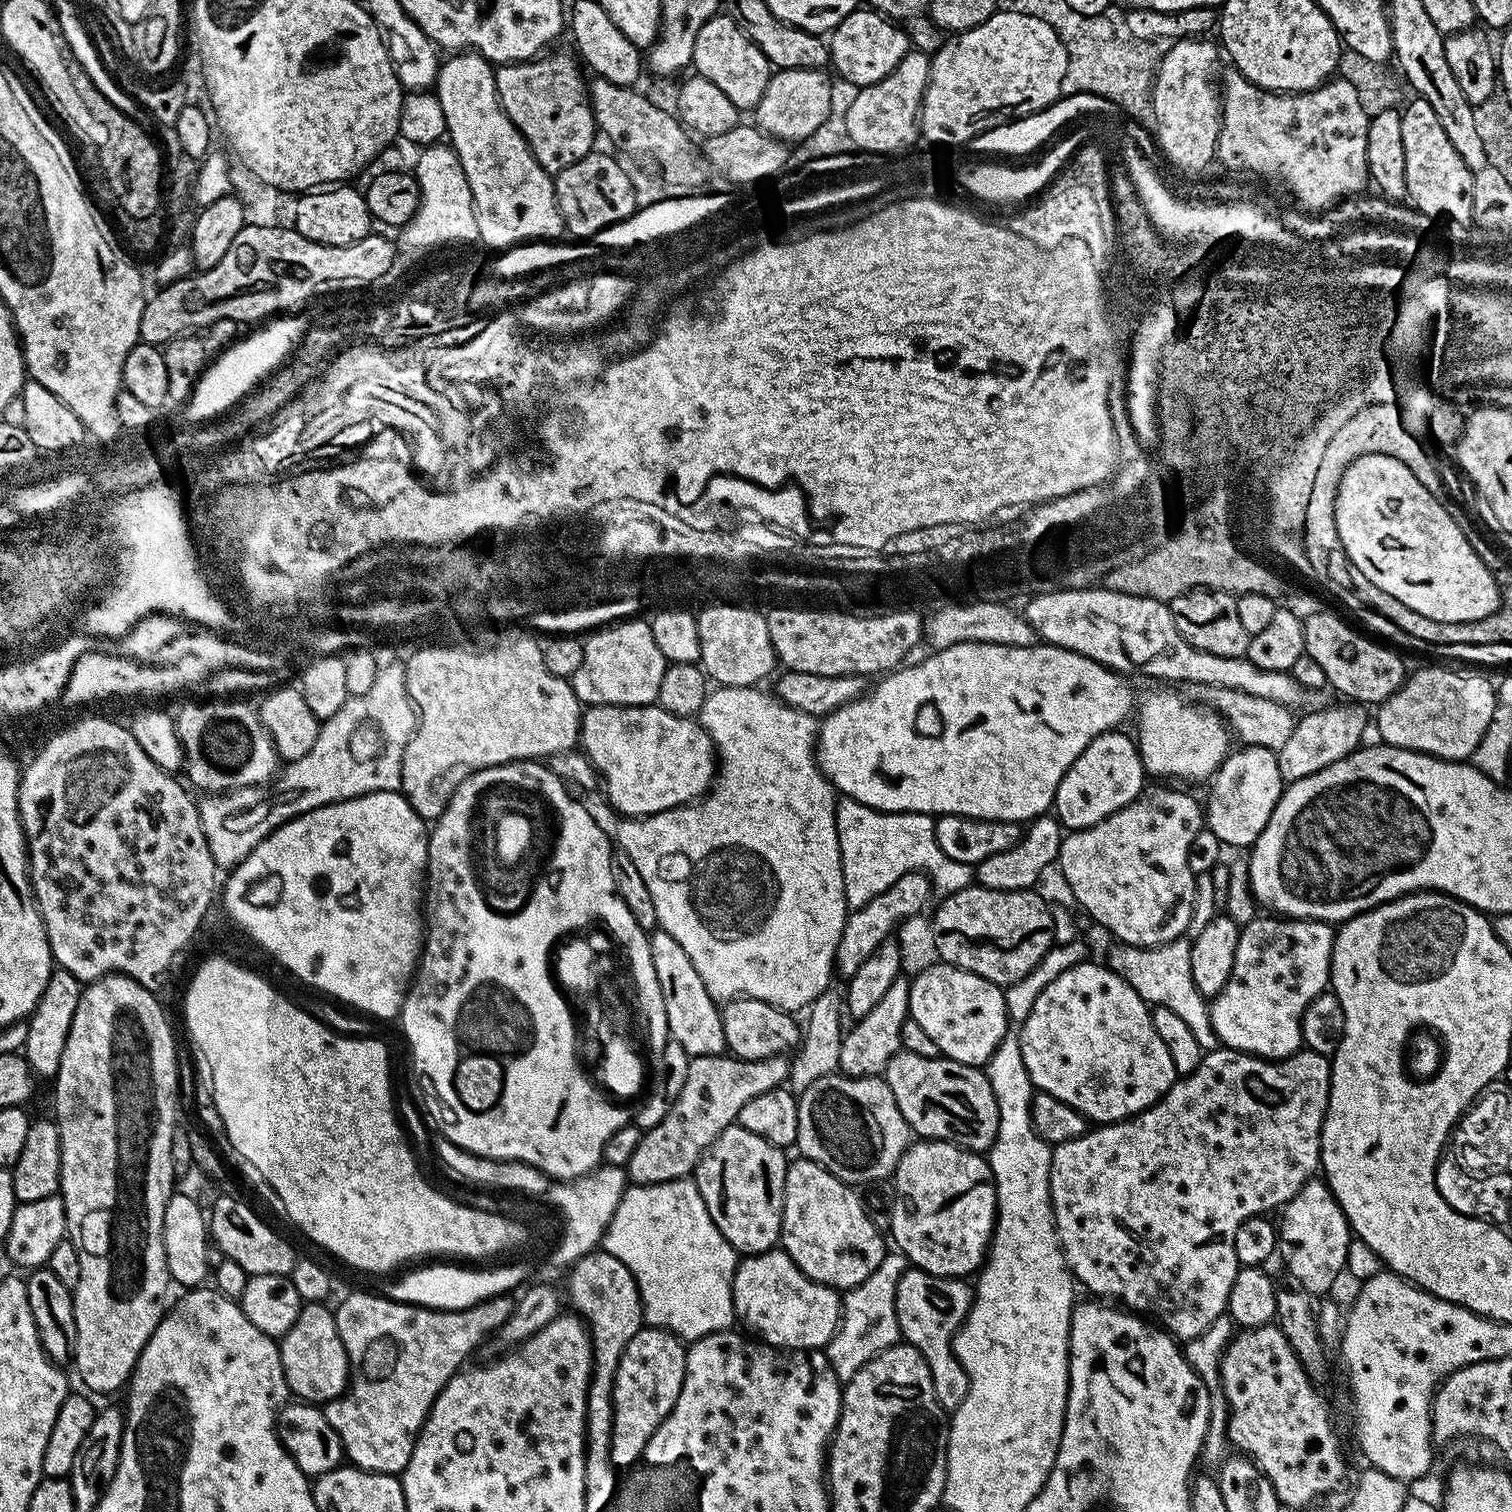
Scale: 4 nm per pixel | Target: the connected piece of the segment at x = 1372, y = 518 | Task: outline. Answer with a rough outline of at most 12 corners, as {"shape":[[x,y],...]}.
{"shape":[[1398,458],[1336,487],[1350,562],[1434,622],[1474,622],[1482,558]]}

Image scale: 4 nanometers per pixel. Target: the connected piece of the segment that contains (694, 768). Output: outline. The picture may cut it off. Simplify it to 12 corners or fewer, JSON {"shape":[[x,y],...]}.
{"shape":[[588,706],[579,747],[624,818],[699,801],[718,753],[695,719]]}

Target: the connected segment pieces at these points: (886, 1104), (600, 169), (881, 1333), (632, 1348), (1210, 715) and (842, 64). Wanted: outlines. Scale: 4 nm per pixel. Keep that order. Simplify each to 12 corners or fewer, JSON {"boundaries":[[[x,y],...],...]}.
{"boundaries":[[[880,1076],[799,1093],[795,1147],[846,1185],[888,1180],[913,1140]],[[593,150],[555,173],[567,235],[592,238],[637,211],[636,188]],[[899,1250],[842,1296],[840,1327],[826,1345],[846,1382],[901,1339]],[[642,1326],[614,1378],[610,1458],[640,1463],[674,1410],[685,1341]],[[1176,692],[1141,698],[1149,777],[1207,781],[1230,755],[1220,713]],[[860,6],[832,29],[831,67],[862,89],[910,50],[899,23]]]}

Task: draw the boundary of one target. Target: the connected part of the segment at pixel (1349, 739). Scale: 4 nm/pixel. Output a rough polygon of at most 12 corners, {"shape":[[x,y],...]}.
{"shape":[[1340,702],[1299,717],[1276,752],[1285,782],[1361,747],[1365,705]]}

